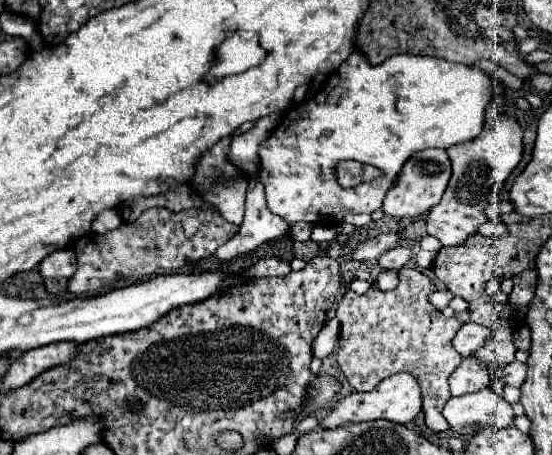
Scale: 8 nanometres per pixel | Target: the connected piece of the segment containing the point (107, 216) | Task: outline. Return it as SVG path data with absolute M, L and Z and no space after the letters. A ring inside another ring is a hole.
M107 209L107 211L101 211L95 219L93 219L93 231L97 233L105 233L105 231L111 231L115 227L121 225L121 217L119 217L119 211L117 209Z

